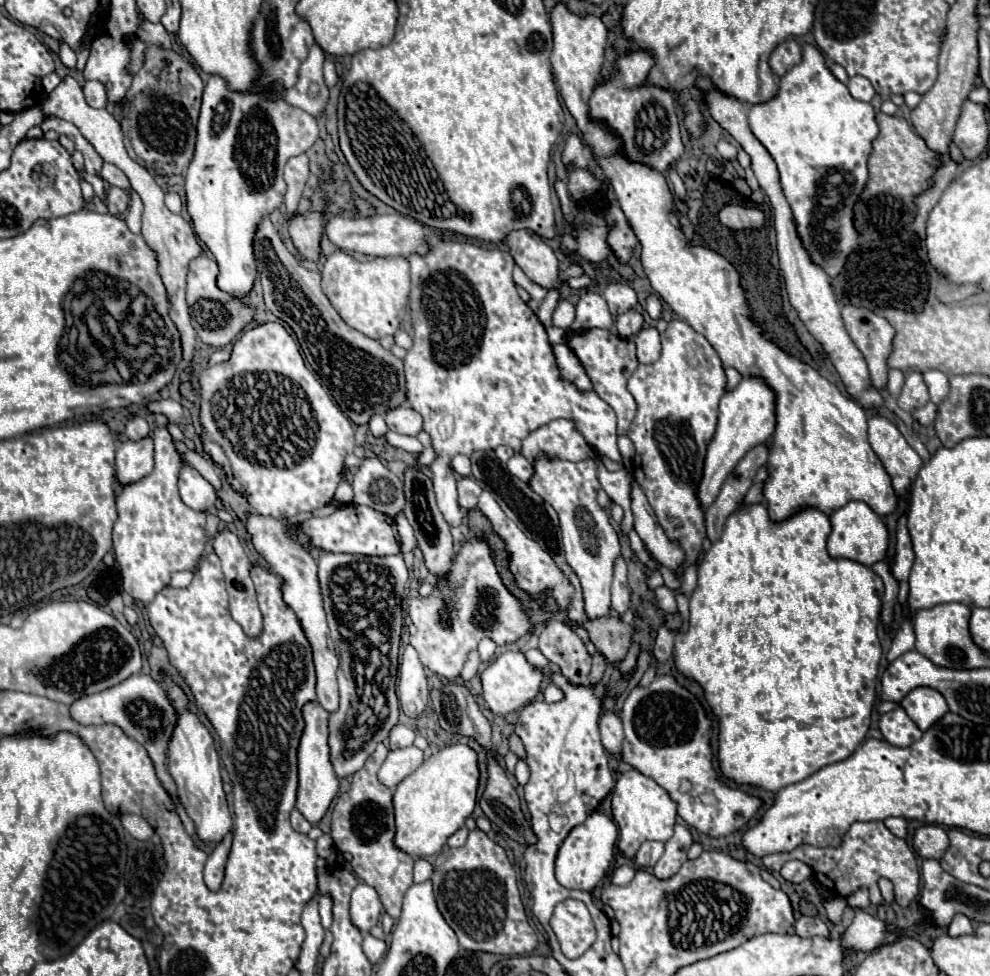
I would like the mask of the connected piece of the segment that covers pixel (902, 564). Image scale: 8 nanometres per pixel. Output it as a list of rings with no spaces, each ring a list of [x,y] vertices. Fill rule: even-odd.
[[[900,517],[898,521],[898,535],[896,535],[896,547],[894,547],[894,561],[892,561],[892,575],[898,581],[906,581],[910,575],[910,567],[914,561],[914,551],[910,543],[910,535],[906,529],[906,517]]]

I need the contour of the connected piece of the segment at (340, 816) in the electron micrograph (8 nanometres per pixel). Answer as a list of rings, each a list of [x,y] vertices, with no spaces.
[[[380,743],[376,751],[368,757],[364,767],[354,773],[350,789],[338,797],[332,811],[332,839],[338,851],[352,853],[354,873],[378,891],[384,911],[392,919],[398,919],[402,913],[402,897],[406,889],[414,883],[412,881],[414,859],[402,849],[396,849],[392,789],[384,787],[376,777],[386,755],[388,755],[388,749]]]

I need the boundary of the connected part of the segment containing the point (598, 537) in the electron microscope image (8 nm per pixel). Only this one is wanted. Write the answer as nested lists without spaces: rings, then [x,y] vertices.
[[[538,457],[534,463],[534,477],[528,483],[544,501],[548,501],[558,517],[560,529],[564,537],[564,551],[566,561],[580,579],[582,597],[584,597],[584,613],[586,619],[594,621],[600,617],[610,615],[610,583],[614,561],[620,555],[618,533],[610,525],[608,513],[596,503],[596,493],[600,489],[596,477],[596,463],[594,461],[560,461],[560,459],[546,459]]]

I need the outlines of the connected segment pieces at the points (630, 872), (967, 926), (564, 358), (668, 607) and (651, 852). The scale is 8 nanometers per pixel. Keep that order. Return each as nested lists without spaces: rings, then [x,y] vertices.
[[[622,865],[622,867],[618,867],[618,869],[614,871],[614,875],[612,875],[612,883],[616,883],[616,885],[626,885],[626,883],[632,881],[634,873],[636,873],[634,867],[630,867],[630,865]]]
[[[956,913],[956,917],[952,919],[952,923],[950,923],[950,927],[948,927],[948,935],[952,935],[952,937],[958,937],[958,935],[968,935],[968,933],[972,933],[974,929],[972,929],[972,921],[968,919],[968,917],[964,917],[962,913]]]
[[[554,345],[554,355],[558,361],[560,373],[566,381],[572,381],[582,391],[592,389],[592,381],[588,379],[588,375],[584,373],[584,367],[580,365],[578,357],[568,349],[568,345]]]
[[[658,587],[654,593],[656,593],[658,607],[660,607],[664,613],[670,613],[670,615],[676,615],[676,613],[678,613],[676,597],[674,597],[674,593],[672,593],[668,587]]]
[[[644,841],[636,853],[636,865],[638,867],[654,867],[656,861],[662,857],[662,853],[664,853],[664,843]]]

